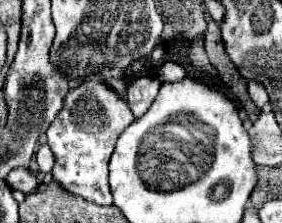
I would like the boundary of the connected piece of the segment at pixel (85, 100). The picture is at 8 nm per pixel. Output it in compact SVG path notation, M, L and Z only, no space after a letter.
M86 81L66 95L62 111L46 131L48 145L54 151L54 179L70 193L80 195L98 205L112 205L108 187L108 161L120 133L134 121L124 99L120 99L104 81Z

